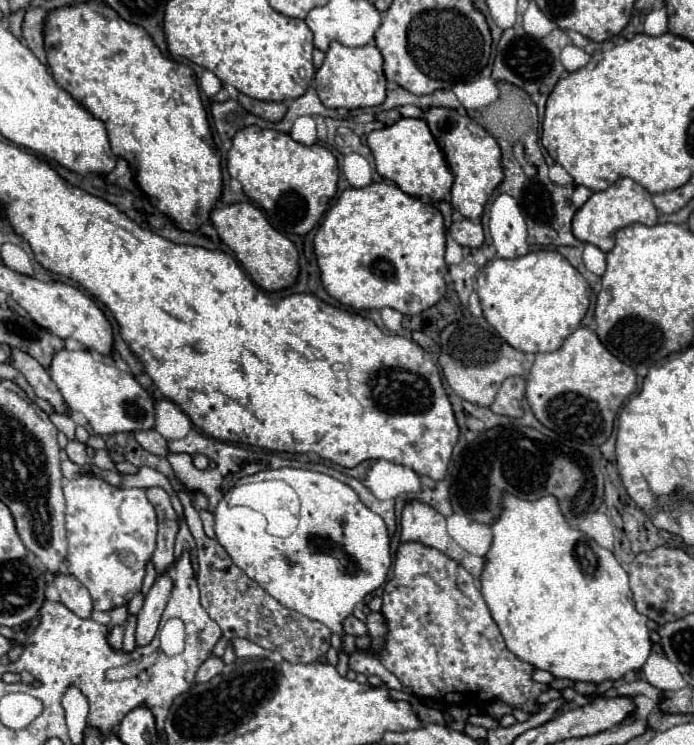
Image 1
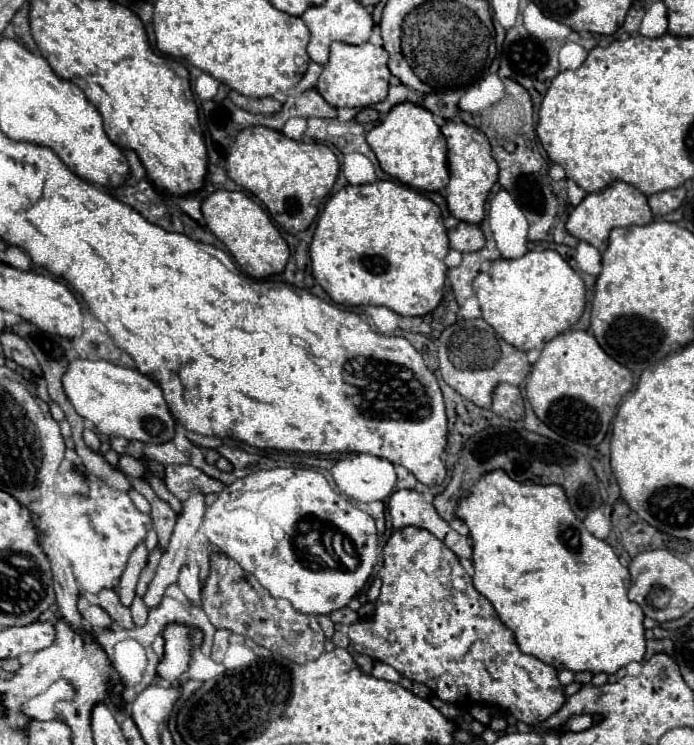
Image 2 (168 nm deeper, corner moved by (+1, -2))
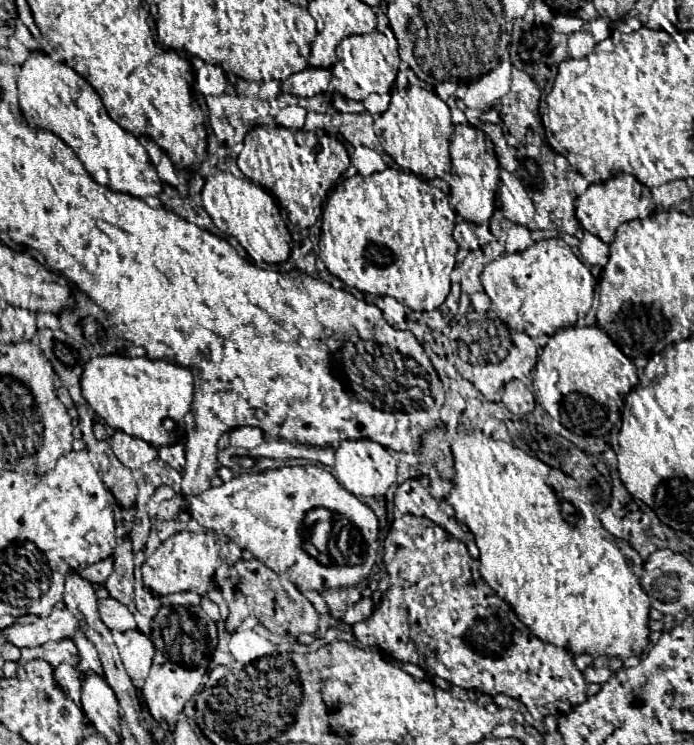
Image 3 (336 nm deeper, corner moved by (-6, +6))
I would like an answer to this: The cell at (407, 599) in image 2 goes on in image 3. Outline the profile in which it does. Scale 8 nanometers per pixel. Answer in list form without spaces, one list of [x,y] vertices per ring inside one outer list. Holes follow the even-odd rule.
[[[401,515],[389,527],[385,541],[381,545],[381,555],[385,561],[385,573],[389,577],[389,589],[381,605],[369,615],[369,619],[355,623],[351,627],[353,637],[363,645],[377,645],[391,651],[399,661],[417,663],[427,673],[455,683],[463,689],[477,689],[489,695],[505,693],[519,699],[533,719],[543,719],[549,713],[565,713],[567,709],[583,703],[587,699],[587,681],[573,661],[573,653],[557,647],[549,641],[539,639],[513,611],[513,607],[497,597],[491,589],[487,595],[487,583],[477,577],[475,567],[465,573],[463,557],[467,555],[465,543],[443,531],[443,527],[433,525],[425,517]],[[441,587],[441,597],[447,605],[445,611],[435,611],[435,589]]]

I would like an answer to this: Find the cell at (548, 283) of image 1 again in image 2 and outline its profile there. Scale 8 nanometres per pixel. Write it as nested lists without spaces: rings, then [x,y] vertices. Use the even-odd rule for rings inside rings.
[[[550,249],[548,251],[528,251],[520,259],[496,259],[488,271],[478,273],[478,277],[474,279],[474,293],[480,301],[484,321],[488,325],[492,325],[494,331],[506,343],[510,343],[522,351],[530,351],[530,349],[542,351],[548,341],[552,341],[556,335],[560,335],[572,327],[572,323],[570,323],[572,319],[574,319],[574,325],[578,323],[578,319],[584,313],[584,305],[586,305],[584,281],[560,257],[560,253],[550,251]]]

